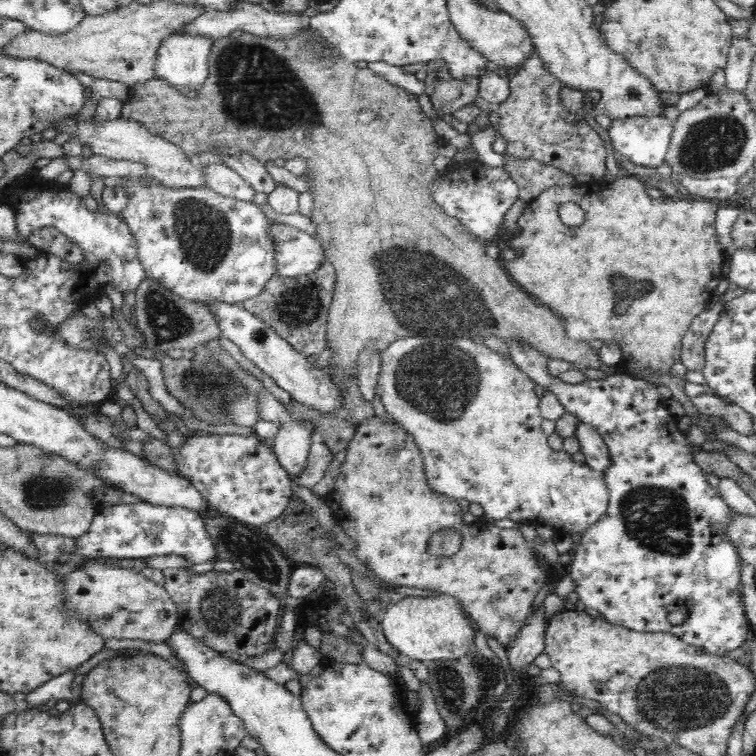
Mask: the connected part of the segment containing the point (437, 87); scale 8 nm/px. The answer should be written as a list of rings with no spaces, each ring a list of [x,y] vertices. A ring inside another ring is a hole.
[[[443,58],[430,60],[426,68],[425,93],[431,99],[433,110],[440,116],[452,115],[479,97],[480,76],[464,76],[462,80],[454,78]]]

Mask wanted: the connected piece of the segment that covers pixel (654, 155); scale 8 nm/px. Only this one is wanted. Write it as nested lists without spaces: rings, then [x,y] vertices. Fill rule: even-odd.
[[[635,116],[613,120],[607,128],[613,148],[638,166],[657,168],[665,162],[673,126],[668,117]]]

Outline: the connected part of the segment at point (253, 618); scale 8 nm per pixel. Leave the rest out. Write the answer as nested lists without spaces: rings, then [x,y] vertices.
[[[165,568],[163,577],[164,587],[178,607],[178,616],[181,617],[179,626],[194,639],[218,653],[231,652],[258,657],[269,650],[269,643],[274,636],[274,628],[278,620],[278,610],[280,610],[280,601],[271,590],[250,582],[237,568],[231,572],[213,569],[204,573],[195,573],[191,568]]]

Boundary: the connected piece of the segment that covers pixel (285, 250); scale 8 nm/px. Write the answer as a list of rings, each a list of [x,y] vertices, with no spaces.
[[[276,223],[272,237],[278,245],[278,275],[295,278],[320,270],[324,262],[330,262],[326,249],[317,235],[309,235],[288,224]]]

